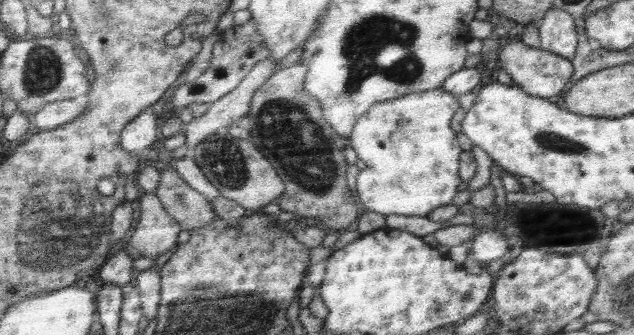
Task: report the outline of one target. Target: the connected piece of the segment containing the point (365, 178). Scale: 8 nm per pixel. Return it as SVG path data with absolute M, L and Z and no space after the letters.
M440 88L410 94L392 101L377 103L358 118L348 145L366 164L357 175L357 193L365 211L384 215L427 216L437 207L448 206L458 193L459 157L462 153L456 133L450 129L450 119L458 109L458 95Z

